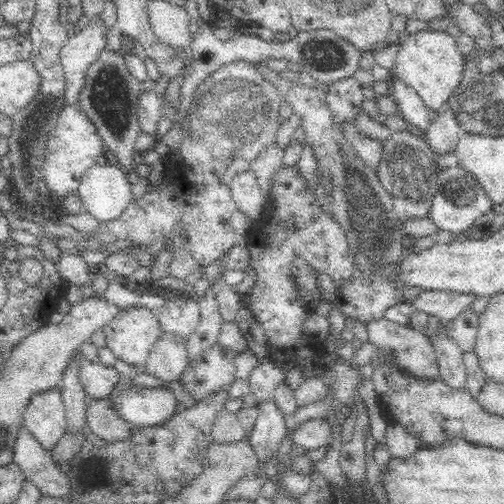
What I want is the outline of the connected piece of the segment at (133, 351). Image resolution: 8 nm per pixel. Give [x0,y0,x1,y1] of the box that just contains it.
[103,303,162,366]

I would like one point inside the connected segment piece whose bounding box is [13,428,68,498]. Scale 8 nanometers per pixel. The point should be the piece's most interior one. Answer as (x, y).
(35, 464)

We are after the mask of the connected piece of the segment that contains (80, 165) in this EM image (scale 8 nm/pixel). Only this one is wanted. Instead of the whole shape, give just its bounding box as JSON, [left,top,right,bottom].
[43,104,106,198]

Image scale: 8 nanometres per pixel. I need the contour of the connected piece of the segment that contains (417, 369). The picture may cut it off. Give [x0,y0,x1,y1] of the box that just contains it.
[366,317,440,375]

